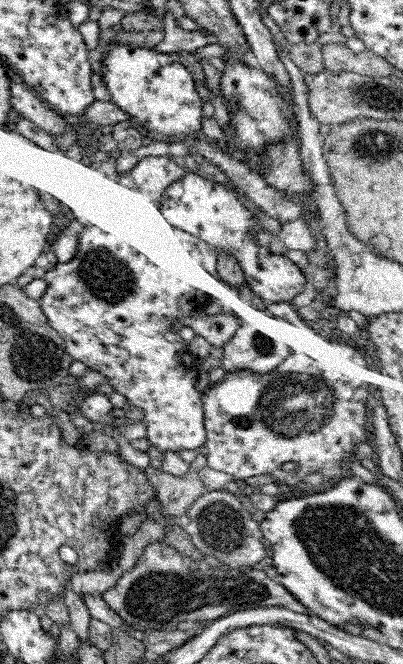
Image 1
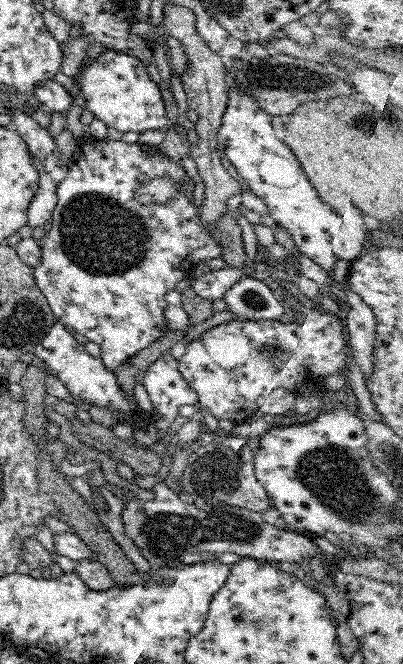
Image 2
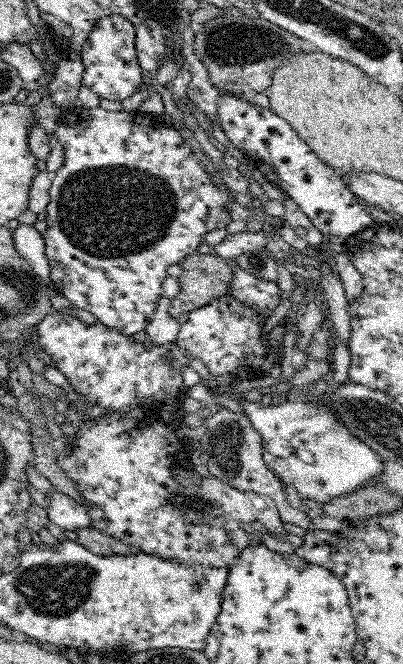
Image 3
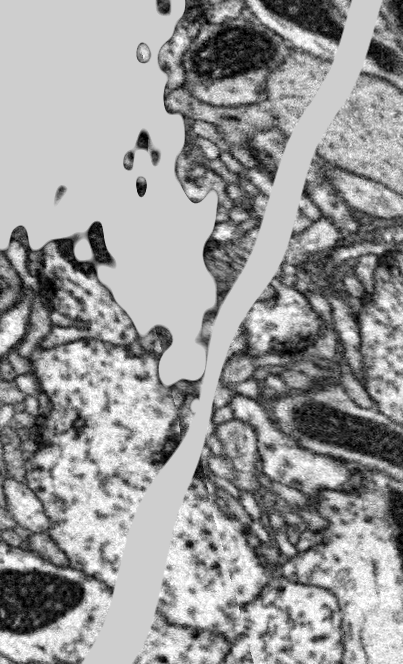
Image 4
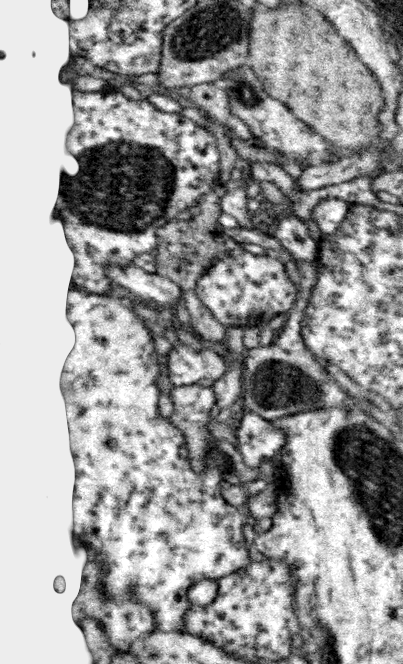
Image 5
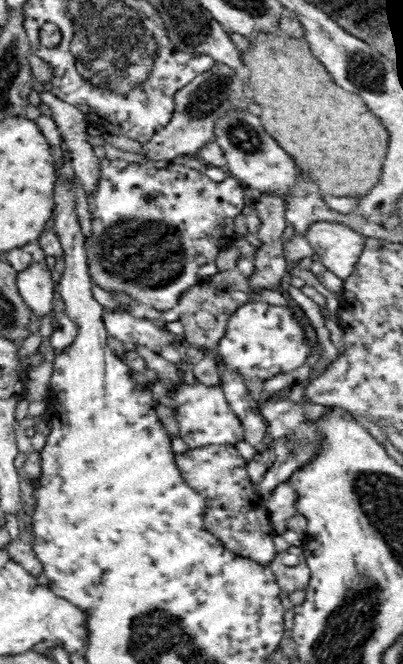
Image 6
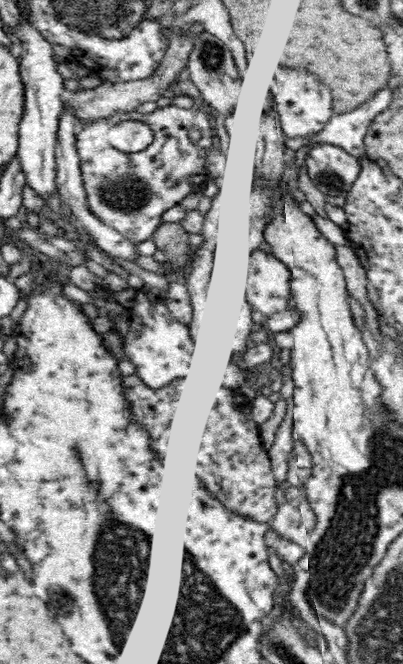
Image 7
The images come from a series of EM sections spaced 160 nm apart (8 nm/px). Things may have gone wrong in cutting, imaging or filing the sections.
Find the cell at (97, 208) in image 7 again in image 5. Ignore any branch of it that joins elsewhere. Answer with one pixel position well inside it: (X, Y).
(123, 169)

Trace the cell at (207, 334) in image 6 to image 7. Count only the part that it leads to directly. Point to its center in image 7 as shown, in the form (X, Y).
(171, 237)

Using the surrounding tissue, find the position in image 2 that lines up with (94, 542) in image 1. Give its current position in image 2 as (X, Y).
(87, 499)

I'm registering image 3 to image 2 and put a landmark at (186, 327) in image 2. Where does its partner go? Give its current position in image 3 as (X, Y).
(187, 299)

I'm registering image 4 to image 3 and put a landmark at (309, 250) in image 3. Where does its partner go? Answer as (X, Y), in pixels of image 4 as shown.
(326, 270)

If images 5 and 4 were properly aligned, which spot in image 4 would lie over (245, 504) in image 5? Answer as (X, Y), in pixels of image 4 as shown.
(277, 541)

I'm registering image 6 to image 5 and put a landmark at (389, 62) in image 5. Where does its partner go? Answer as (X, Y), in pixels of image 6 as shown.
(397, 114)

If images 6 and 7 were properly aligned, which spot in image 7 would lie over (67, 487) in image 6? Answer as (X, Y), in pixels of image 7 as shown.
(36, 423)

